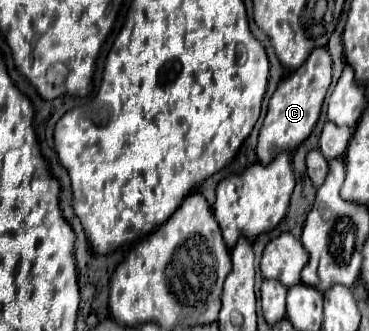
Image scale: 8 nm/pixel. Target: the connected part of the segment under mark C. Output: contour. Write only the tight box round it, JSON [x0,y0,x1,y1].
[258,49,332,165]

